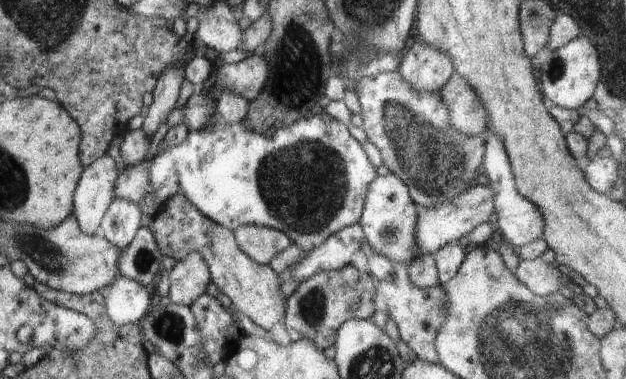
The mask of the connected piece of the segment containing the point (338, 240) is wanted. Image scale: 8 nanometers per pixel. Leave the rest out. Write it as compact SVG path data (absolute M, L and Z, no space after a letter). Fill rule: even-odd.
M359 223L343 227L338 233L330 235L322 245L314 247L310 255L298 261L292 269L296 281L306 281L320 271L341 270L350 265L352 256L358 253L364 240Z

